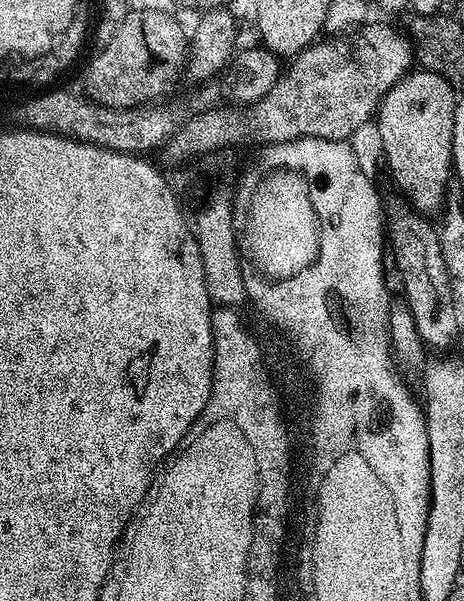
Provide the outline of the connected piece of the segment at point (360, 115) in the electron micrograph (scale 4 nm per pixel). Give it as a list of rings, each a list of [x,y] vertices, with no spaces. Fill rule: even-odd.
[[[368,22],[365,23],[363,26],[359,27],[356,29],[356,31],[352,32],[351,34],[347,34],[347,35],[341,35],[339,38],[324,38],[321,39],[319,42],[315,43],[315,44],[311,44],[311,46],[309,46],[308,48],[304,49],[303,52],[298,53],[298,55],[296,55],[294,57],[294,59],[291,61],[292,64],[289,66],[287,65],[287,68],[283,71],[283,74],[278,78],[278,80],[276,82],[274,82],[274,86],[272,86],[270,88],[270,92],[268,94],[266,94],[263,98],[261,98],[261,100],[257,100],[255,103],[253,103],[251,105],[250,110],[252,110],[252,113],[249,114],[248,118],[250,121],[256,123],[256,132],[257,134],[264,140],[267,145],[274,145],[274,144],[281,144],[282,142],[290,142],[291,140],[297,140],[298,138],[302,138],[303,136],[313,136],[314,138],[322,138],[323,140],[348,140],[349,138],[352,138],[352,135],[355,134],[356,131],[359,130],[360,127],[363,126],[364,123],[369,121],[371,121],[373,119],[373,117],[375,117],[376,115],[376,109],[380,107],[380,102],[381,100],[383,100],[385,94],[387,94],[387,92],[389,92],[396,83],[399,82],[399,80],[401,80],[402,77],[407,76],[410,69],[413,67],[414,64],[414,53],[412,51],[412,46],[411,43],[407,37],[407,35],[405,35],[405,33],[403,31],[400,32],[395,32],[394,29],[392,28],[387,28],[386,25],[384,24],[372,24],[372,22]]]

